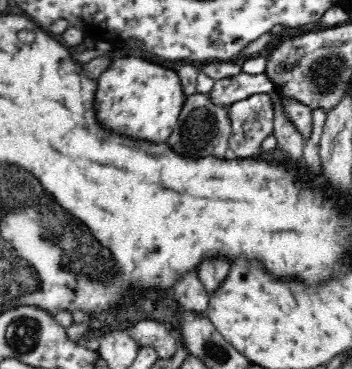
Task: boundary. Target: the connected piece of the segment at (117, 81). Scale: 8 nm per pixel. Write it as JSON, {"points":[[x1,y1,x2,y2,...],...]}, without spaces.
{"points":[[129,56,109,62,107,71,97,80,94,101,97,119,101,121,103,129,109,129,111,133,121,133,133,139,143,139,149,143,165,143,170,138,185,102,181,79,176,73,175,66,166,63,157,64,140,57]]}

